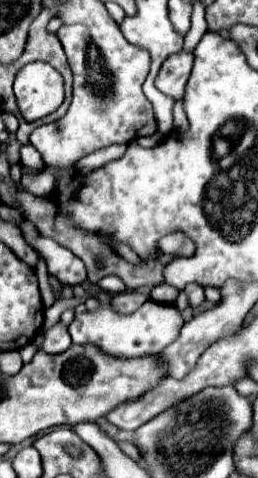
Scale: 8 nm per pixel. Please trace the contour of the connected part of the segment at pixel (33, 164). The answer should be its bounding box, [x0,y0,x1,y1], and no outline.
[20,145,44,171]

